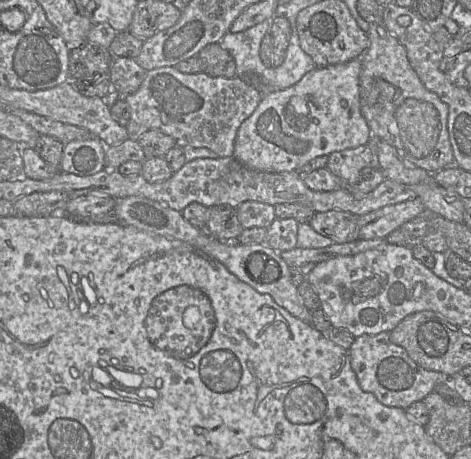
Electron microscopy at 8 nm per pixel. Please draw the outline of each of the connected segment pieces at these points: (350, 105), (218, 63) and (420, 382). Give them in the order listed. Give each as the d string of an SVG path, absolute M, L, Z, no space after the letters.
M360 58L315 67L293 86L262 94L255 111L238 129L233 157L254 170L283 173L298 171L316 157L367 145L372 134L361 112L361 70Z
M219 43L205 46L197 57L201 64L201 72L209 76L233 78L236 75L234 58Z
M389 332L363 334L354 339L347 351L360 388L373 394L385 406L405 410L413 403L422 401L443 379L439 372L417 365L402 347L389 340Z

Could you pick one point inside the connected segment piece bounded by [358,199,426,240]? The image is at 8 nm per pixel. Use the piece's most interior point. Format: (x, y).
(378, 224)

